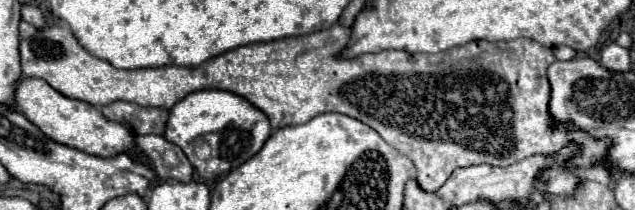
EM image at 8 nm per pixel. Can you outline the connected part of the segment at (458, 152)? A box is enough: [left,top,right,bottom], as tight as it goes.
[20,23,608,191]

